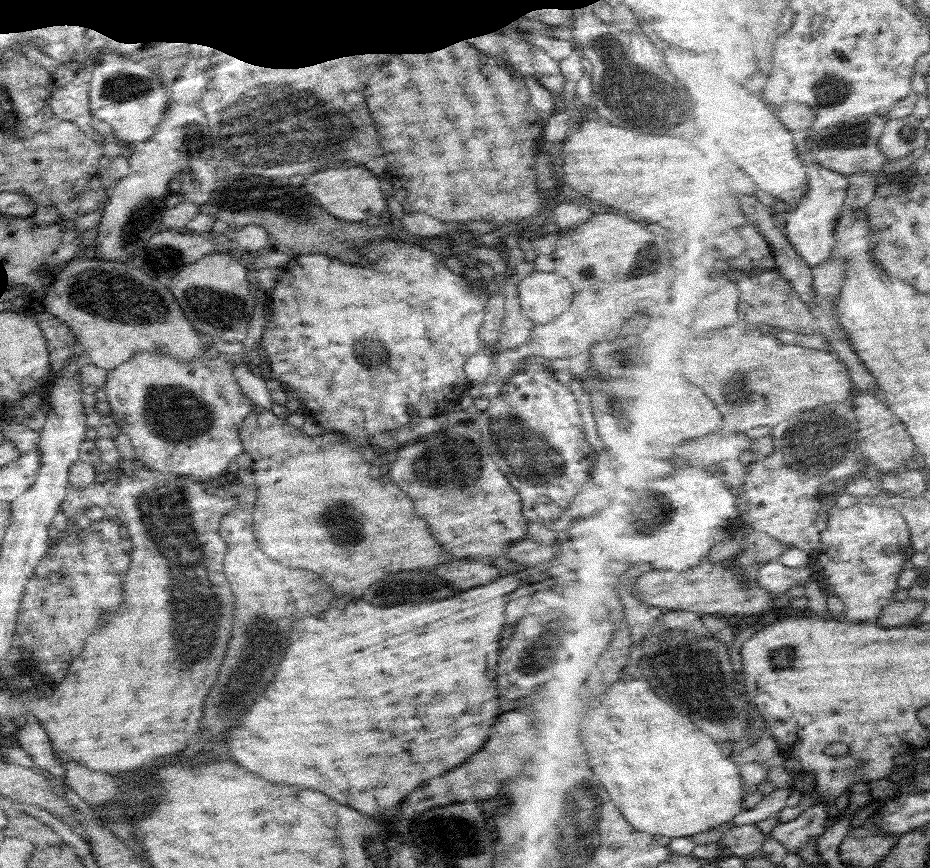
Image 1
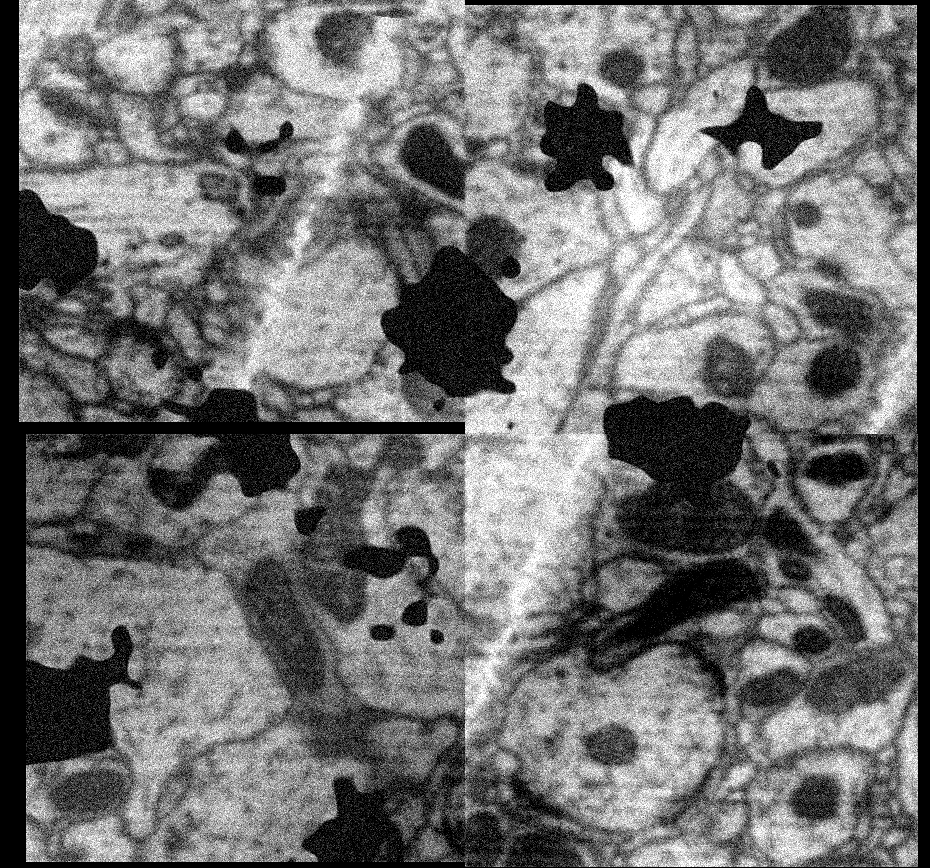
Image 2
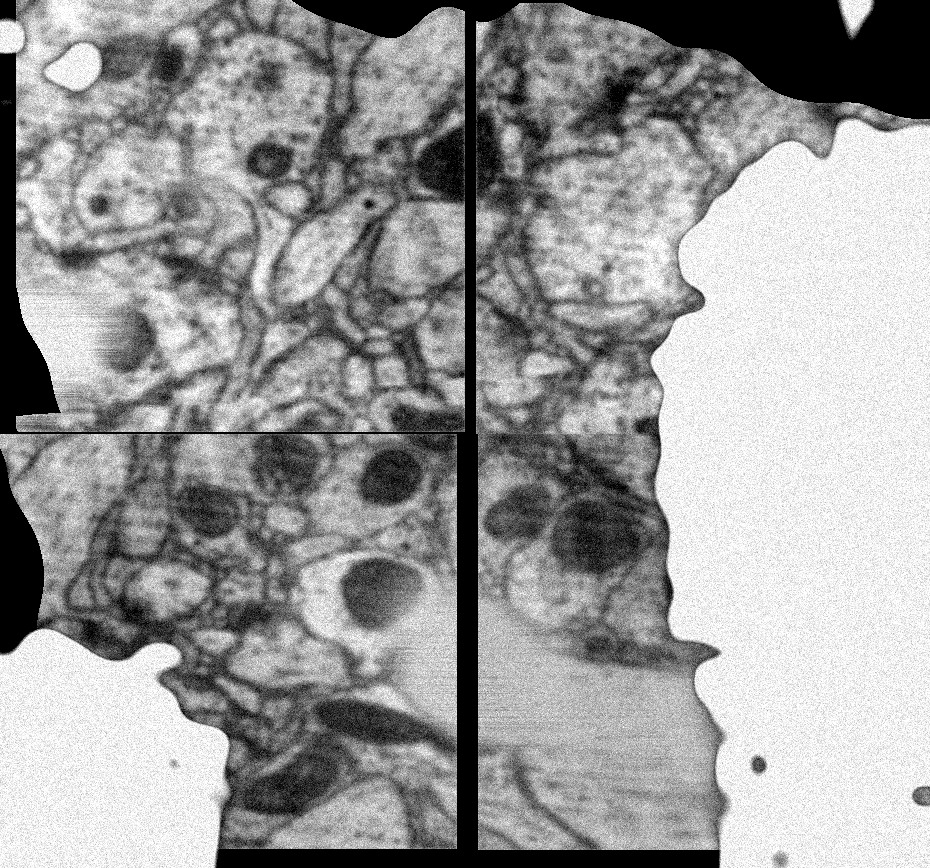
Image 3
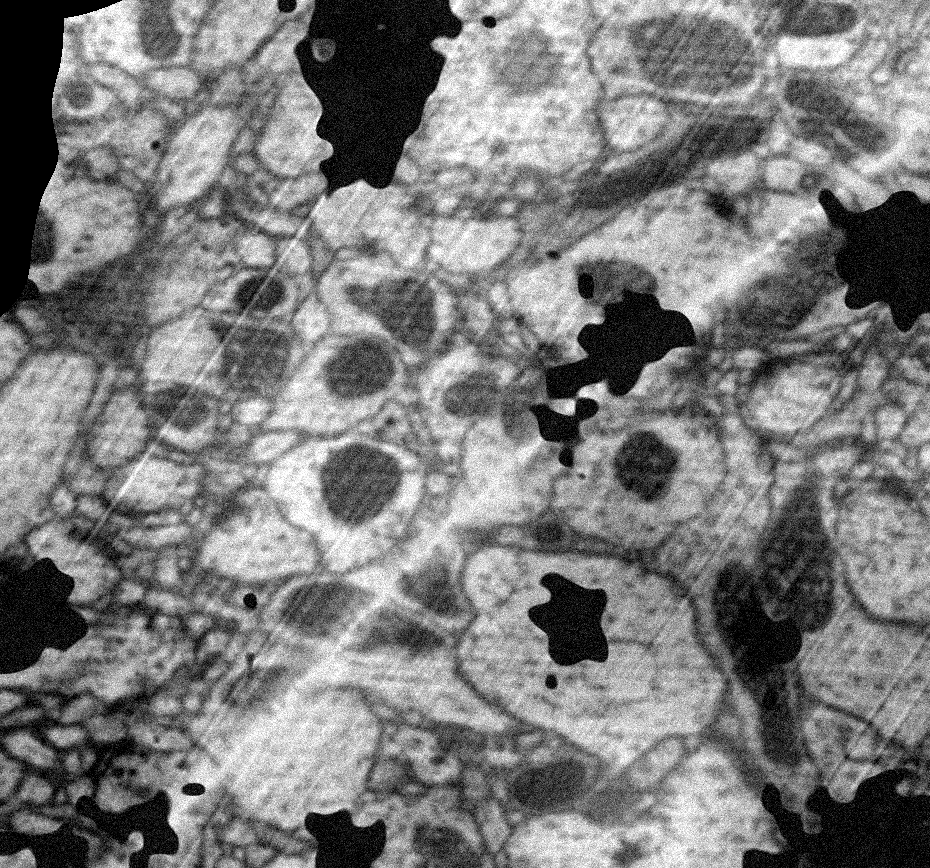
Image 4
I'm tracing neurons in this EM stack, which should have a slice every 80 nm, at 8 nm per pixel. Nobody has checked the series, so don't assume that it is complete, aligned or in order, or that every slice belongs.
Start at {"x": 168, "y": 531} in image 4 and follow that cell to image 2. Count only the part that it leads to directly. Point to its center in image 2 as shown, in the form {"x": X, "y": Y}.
{"x": 203, "y": 105}

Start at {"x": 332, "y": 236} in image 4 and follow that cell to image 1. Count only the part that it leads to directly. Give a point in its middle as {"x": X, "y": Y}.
{"x": 617, "y": 267}

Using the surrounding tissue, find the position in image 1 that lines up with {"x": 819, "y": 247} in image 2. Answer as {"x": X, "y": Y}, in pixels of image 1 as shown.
{"x": 642, "y": 297}

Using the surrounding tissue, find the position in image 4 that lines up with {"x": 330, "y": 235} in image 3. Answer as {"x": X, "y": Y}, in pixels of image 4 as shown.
{"x": 228, "y": 115}

